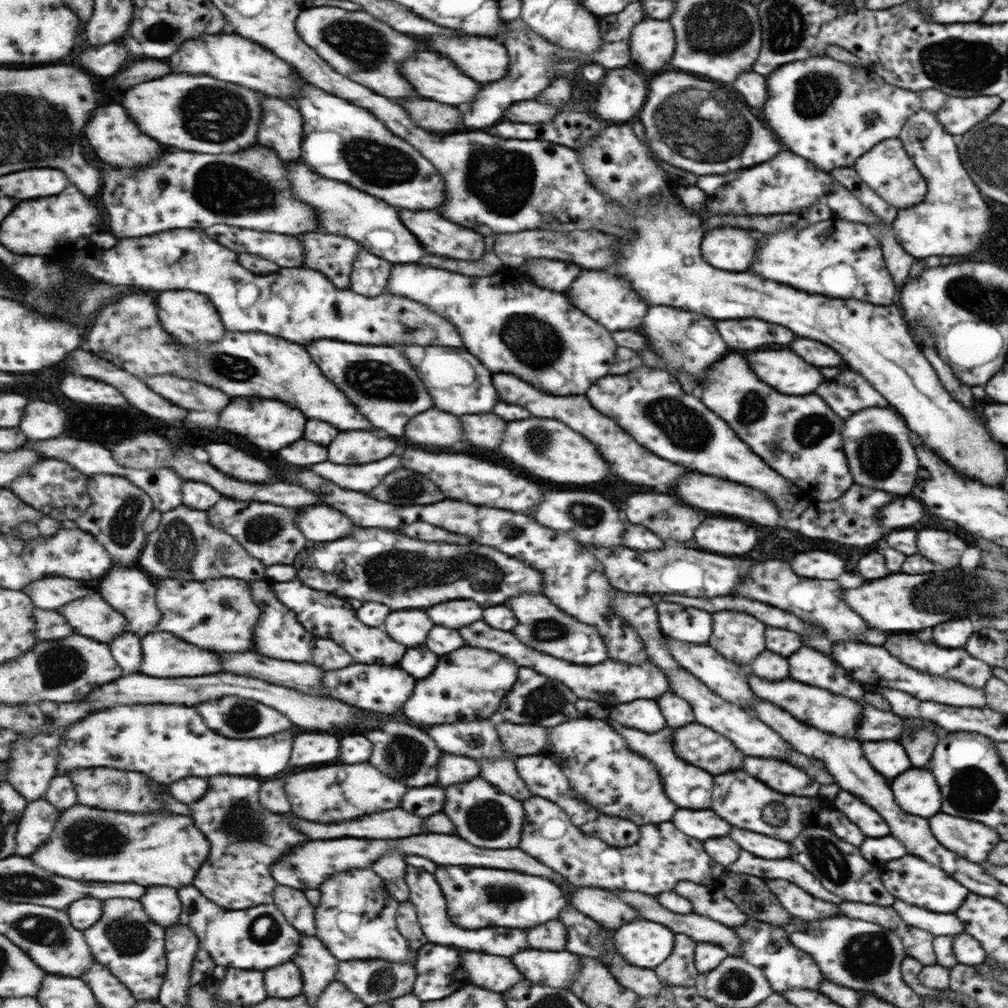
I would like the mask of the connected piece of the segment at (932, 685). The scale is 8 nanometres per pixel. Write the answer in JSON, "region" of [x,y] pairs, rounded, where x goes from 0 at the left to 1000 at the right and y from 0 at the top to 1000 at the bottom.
{"region":[[[839,637],[839,639],[829,639],[825,651],[833,657],[833,661],[843,665],[845,673],[853,675],[854,679],[855,677],[863,679],[863,683],[887,683],[887,685],[909,688],[909,692],[921,692],[925,696],[933,696],[933,698],[940,698],[940,700],[976,700],[976,696],[978,696],[976,685],[968,685],[968,683],[958,681],[948,674],[923,671],[923,669],[917,669],[913,665],[907,665],[901,659],[893,657],[889,651],[885,651],[875,641]]]}

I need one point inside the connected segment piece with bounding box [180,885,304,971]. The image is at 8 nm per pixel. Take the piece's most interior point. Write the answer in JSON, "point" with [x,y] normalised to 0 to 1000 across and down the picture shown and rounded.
{"point":[259,931]}

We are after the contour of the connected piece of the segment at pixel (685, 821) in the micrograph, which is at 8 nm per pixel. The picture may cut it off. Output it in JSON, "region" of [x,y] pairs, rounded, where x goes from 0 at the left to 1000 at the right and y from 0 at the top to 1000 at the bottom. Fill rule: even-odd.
{"region":[[[675,802],[675,808],[671,808],[666,813],[679,827],[689,833],[704,833],[724,827],[726,819],[720,817],[712,808],[706,804],[679,804]]]}

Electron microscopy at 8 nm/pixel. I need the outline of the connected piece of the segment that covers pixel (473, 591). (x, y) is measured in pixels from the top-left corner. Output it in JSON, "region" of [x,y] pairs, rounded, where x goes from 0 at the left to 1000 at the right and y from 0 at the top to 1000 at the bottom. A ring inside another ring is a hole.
{"region":[[[359,526],[347,530],[343,534],[333,538],[307,537],[305,544],[298,550],[293,558],[298,575],[313,582],[313,585],[325,585],[333,587],[339,594],[353,593],[359,597],[377,597],[383,601],[389,601],[389,605],[397,603],[425,603],[435,597],[442,595],[470,595],[480,603],[494,601],[502,597],[504,593],[518,589],[518,587],[536,587],[536,567],[522,562],[516,554],[506,554],[506,550],[492,546],[488,542],[476,542],[476,540],[435,540],[435,538],[417,538],[409,536],[391,528],[383,526]]]}

